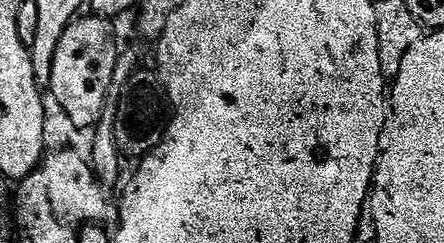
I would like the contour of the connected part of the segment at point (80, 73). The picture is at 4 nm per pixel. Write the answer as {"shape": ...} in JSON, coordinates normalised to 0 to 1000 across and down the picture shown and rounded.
{"shape":[[[178,66],[135,148],[126,230],[117,247],[110,383],[122,383],[135,449],[167,519],[200,539],[225,494],[234,457],[245,354],[255,346],[264,239],[270,218],[266,156],[257,144],[259,95],[245,74]]]}

